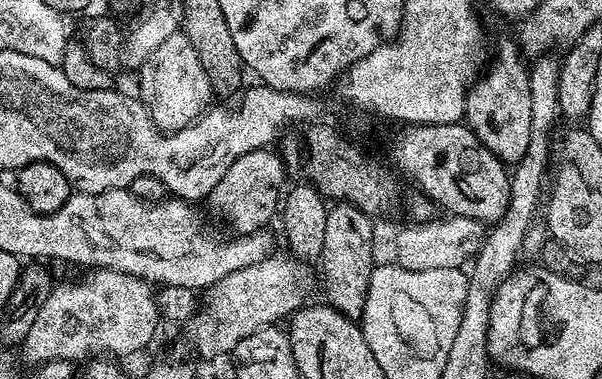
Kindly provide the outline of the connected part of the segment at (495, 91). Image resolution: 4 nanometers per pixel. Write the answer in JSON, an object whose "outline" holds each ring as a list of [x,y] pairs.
{"outline":[[[511,38],[495,51],[495,60],[476,78],[467,93],[465,122],[471,132],[505,165],[519,163],[529,149],[529,133],[533,130],[533,109],[529,94],[529,67],[520,48]]]}

